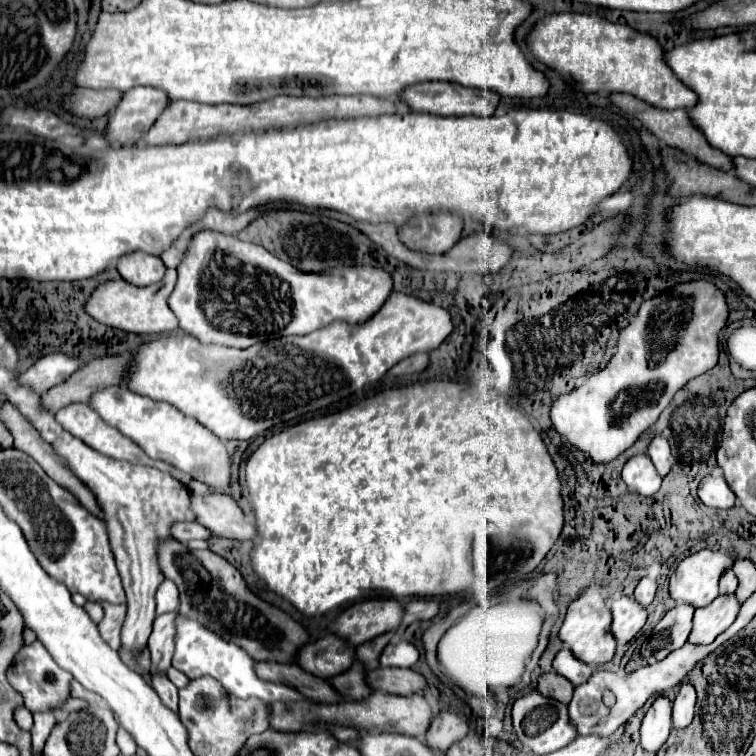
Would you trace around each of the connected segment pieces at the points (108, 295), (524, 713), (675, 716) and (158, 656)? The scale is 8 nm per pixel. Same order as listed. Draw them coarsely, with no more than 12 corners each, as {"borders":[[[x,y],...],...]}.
{"borders":[[[176,270],[156,286],[100,284],[86,300],[94,320],[136,334],[170,334]],[[536,694],[514,702],[514,732],[534,754],[576,738],[568,706]],[[682,684],[672,704],[672,726],[690,726],[696,690]],[[176,612],[154,618],[148,638],[152,672],[166,672],[174,654]]]}

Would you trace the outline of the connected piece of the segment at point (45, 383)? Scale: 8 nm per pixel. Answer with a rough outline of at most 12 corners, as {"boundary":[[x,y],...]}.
{"boundary":[[66,354],[40,358],[20,386],[42,394],[68,380],[82,362]]}

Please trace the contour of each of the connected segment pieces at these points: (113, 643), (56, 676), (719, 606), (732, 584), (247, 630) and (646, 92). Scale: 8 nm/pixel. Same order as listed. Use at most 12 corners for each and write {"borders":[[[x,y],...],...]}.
{"borders":[[[104,602],[100,636],[110,648],[120,648],[120,628],[126,606]],[[40,640],[24,644],[8,682],[30,712],[56,710],[72,674]],[[736,596],[698,608],[688,642],[712,644],[736,620]],[[732,570],[720,580],[720,594],[734,594],[738,578]],[[162,542],[180,616],[292,664],[310,640],[210,550]],[[600,16],[534,26],[536,60],[584,92],[698,104],[658,40]]]}

